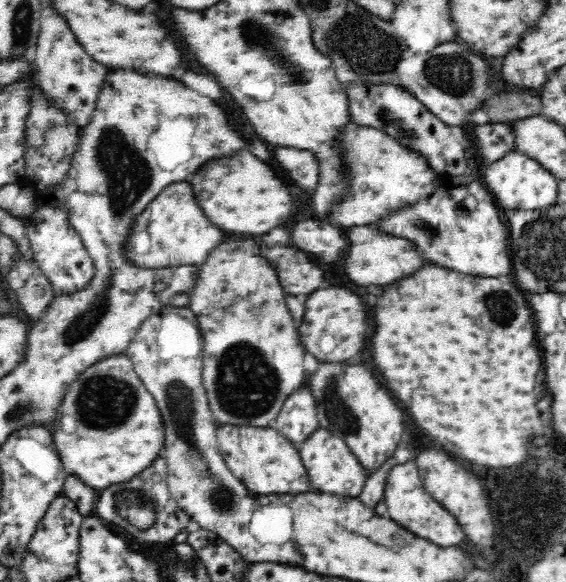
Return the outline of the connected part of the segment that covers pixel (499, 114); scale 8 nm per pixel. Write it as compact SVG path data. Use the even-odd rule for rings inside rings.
M528 92L501 93L487 98L482 105L492 122L512 123L518 119L542 114L542 98L540 94L530 95Z

